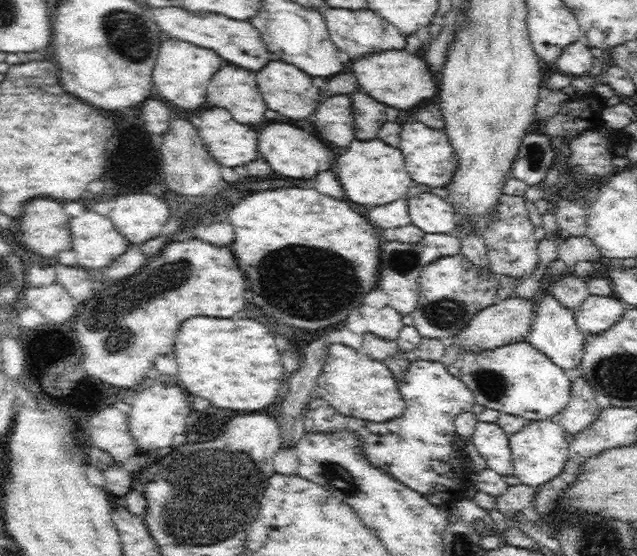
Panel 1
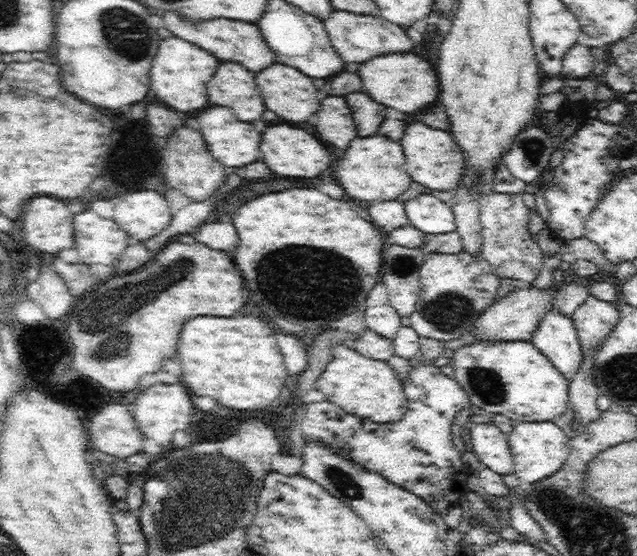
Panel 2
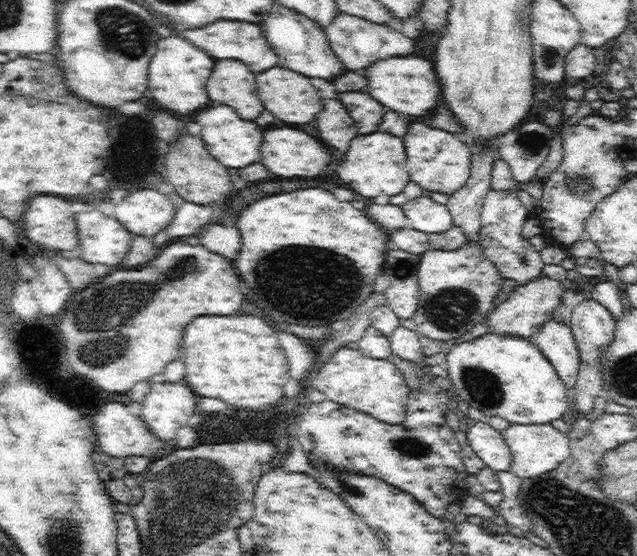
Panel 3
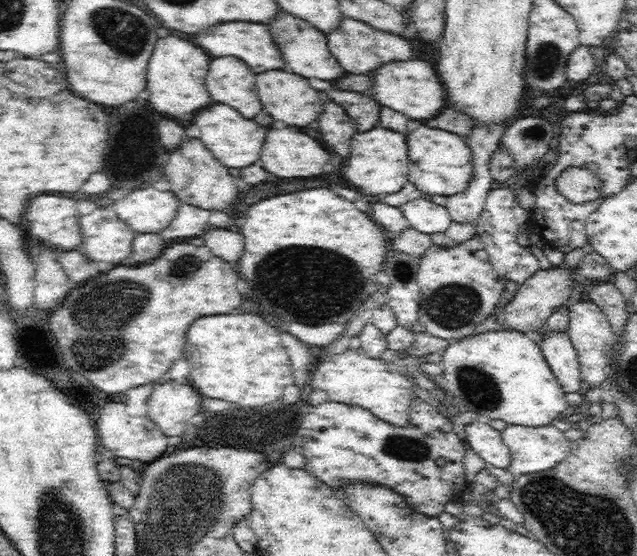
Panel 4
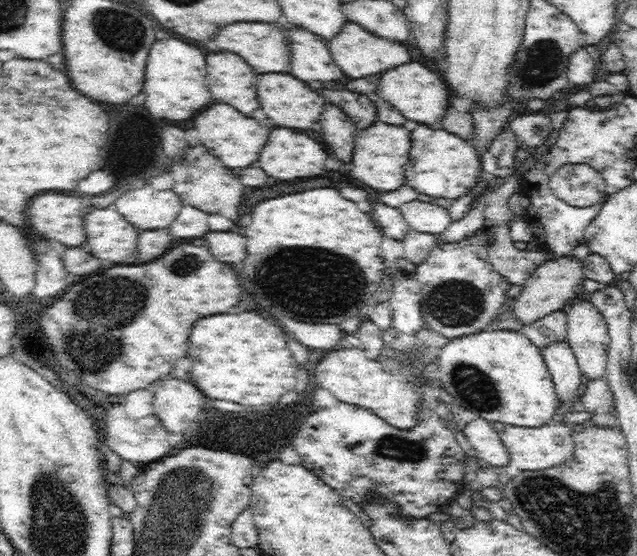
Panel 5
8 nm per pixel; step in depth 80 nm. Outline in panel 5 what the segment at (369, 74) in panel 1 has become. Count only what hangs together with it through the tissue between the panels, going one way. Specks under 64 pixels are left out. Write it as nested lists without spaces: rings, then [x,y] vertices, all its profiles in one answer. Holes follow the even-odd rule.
[[[408,62],[399,64],[396,68],[391,68],[381,72],[377,96],[397,108],[401,113],[414,122],[440,122],[442,116],[450,107],[450,96],[452,92],[442,79],[440,71],[432,71],[420,62]]]

